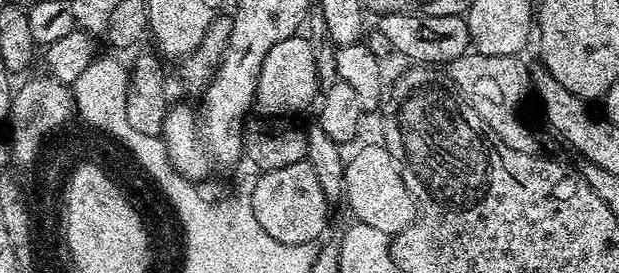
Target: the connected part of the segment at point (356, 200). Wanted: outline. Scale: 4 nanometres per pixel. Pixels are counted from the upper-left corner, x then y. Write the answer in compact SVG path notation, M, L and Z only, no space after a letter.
M382 143L367 145L364 149L357 150L351 158L346 158L343 196L345 205L351 208L351 217L356 222L368 224L374 230L390 235L408 229L417 216L417 206L409 187L405 187L399 162Z

